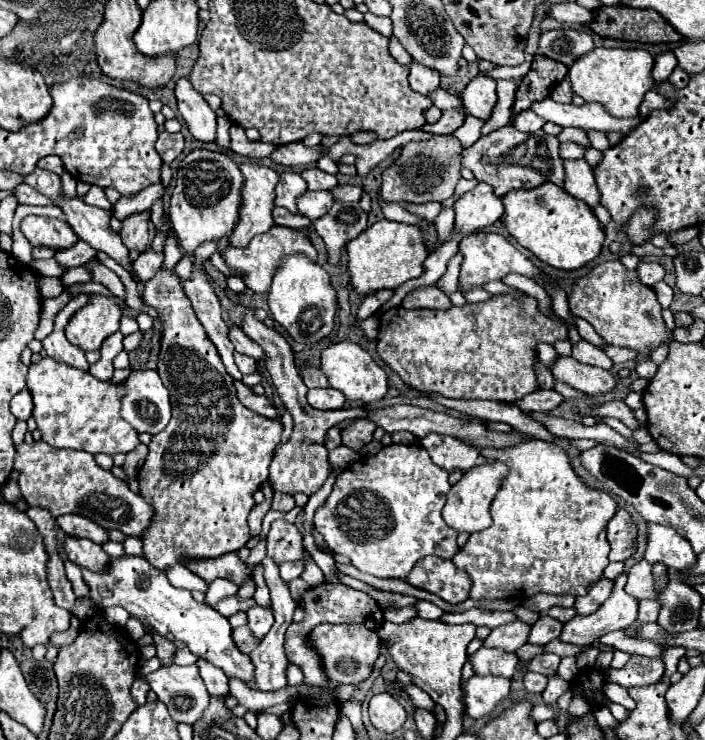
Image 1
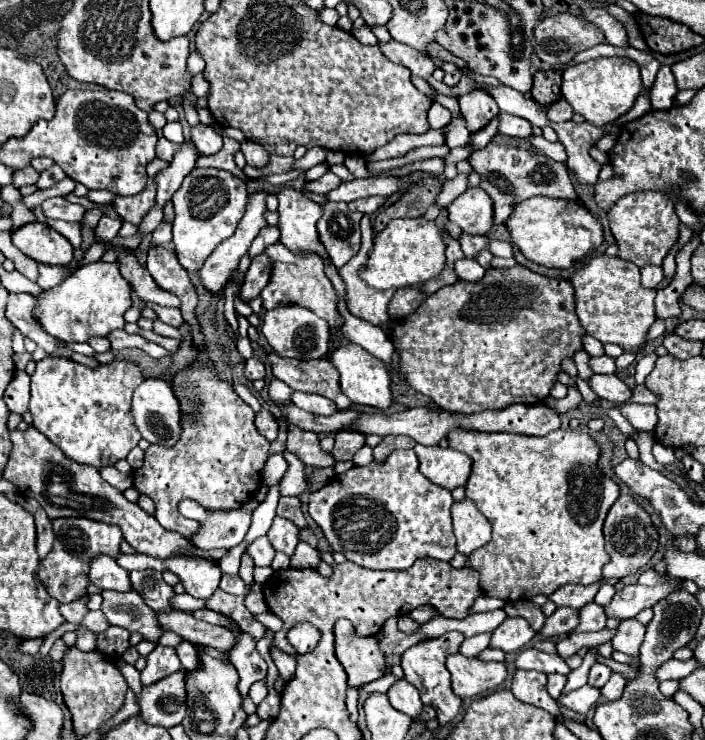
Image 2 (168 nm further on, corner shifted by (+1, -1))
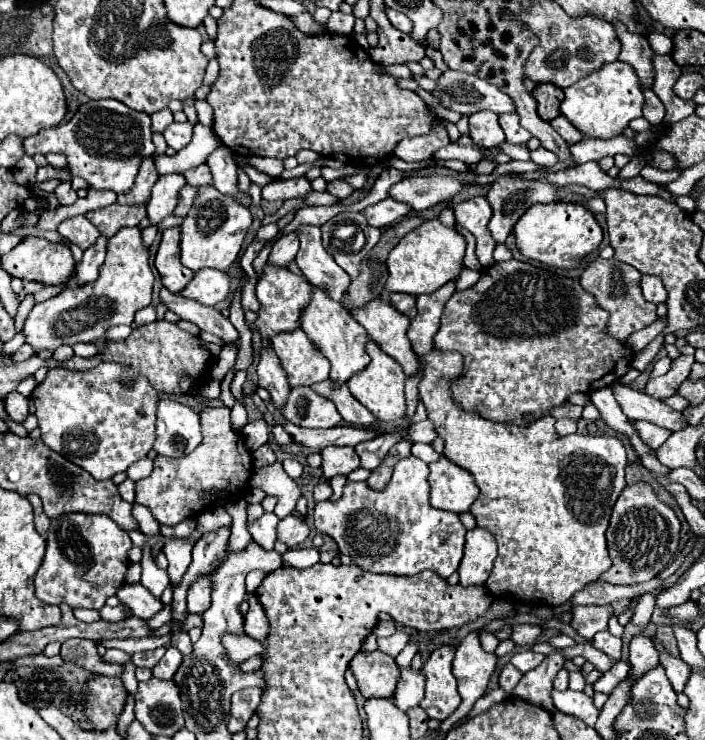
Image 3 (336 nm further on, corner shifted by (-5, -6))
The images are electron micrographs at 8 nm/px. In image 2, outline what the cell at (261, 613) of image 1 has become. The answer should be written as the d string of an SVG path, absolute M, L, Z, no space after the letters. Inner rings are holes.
M246 631L240 633L240 641L232 649L230 661L240 675L238 691L242 693L242 697L246 697L250 685L254 681L262 681L266 677L266 661L256 651L256 639L250 633L246 633Z

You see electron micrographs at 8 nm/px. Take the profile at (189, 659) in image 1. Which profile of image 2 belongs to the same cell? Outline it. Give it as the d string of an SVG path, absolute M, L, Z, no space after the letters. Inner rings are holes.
M156 645L156 649L146 657L148 665L146 669L140 673L140 683L146 687L146 685L152 685L160 679L164 679L166 675L182 669L180 665L180 659L176 655L176 649L174 647L164 647L164 645Z

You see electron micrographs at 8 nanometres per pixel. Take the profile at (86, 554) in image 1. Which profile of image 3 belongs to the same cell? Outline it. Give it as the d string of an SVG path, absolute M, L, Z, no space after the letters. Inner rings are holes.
M126 584L126 586L120 586L118 594L122 604L126 604L134 616L138 618L152 618L154 614L158 614L164 604L160 602L160 598L152 596L142 584Z

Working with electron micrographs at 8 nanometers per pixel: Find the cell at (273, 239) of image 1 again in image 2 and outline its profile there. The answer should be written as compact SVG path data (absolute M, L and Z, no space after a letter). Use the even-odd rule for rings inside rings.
M280 241L266 247L264 253L270 257L270 281L260 293L266 309L272 309L282 301L294 301L298 305L312 309L318 317L326 319L330 325L330 331L334 331L342 325L342 319L340 319L340 313L336 307L336 303L338 303L336 291L334 291L332 283L328 281L328 277L324 275L322 259L316 253L306 253L306 251L294 253L294 251L286 249L286 245Z

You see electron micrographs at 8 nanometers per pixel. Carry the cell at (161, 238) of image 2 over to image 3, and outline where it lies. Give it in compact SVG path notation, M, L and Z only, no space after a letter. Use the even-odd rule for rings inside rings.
M186 184L186 186L180 190L180 194L178 194L178 206L176 206L174 214L176 214L176 216L186 216L186 214L190 212L196 196L198 196L198 188Z

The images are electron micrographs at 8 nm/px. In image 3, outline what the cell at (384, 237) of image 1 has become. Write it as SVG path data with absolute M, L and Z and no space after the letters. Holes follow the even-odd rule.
M426 220L418 228L414 228L410 234L406 234L396 248L388 256L388 292L404 292L412 296L420 294L432 294L438 288L442 288L446 282L458 278L458 274L464 268L464 252L466 252L466 240L464 236L444 226L440 220Z

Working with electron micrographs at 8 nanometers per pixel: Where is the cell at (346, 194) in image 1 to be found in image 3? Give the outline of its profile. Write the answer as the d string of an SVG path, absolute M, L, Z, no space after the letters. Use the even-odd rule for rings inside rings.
M386 198L386 200L366 208L364 212L366 212L366 220L368 220L370 226L388 228L388 226L396 224L398 220L406 218L412 212L412 206L408 206L404 202L398 202L394 198Z

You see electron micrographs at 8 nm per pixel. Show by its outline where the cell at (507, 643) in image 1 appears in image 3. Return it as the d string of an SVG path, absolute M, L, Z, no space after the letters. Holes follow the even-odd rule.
M516 624L512 626L512 640L518 646L530 646L536 642L536 638L540 636L542 628L540 626L530 626L530 624Z

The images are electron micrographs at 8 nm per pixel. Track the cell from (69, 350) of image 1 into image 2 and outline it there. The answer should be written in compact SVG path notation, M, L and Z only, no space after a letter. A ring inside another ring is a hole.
M12 293L8 301L8 319L14 321L14 325L20 329L20 333L28 339L32 339L38 347L42 347L48 355L56 355L56 351L68 349L64 341L56 337L48 337L48 333L42 329L40 321L34 317L38 299L30 293Z

